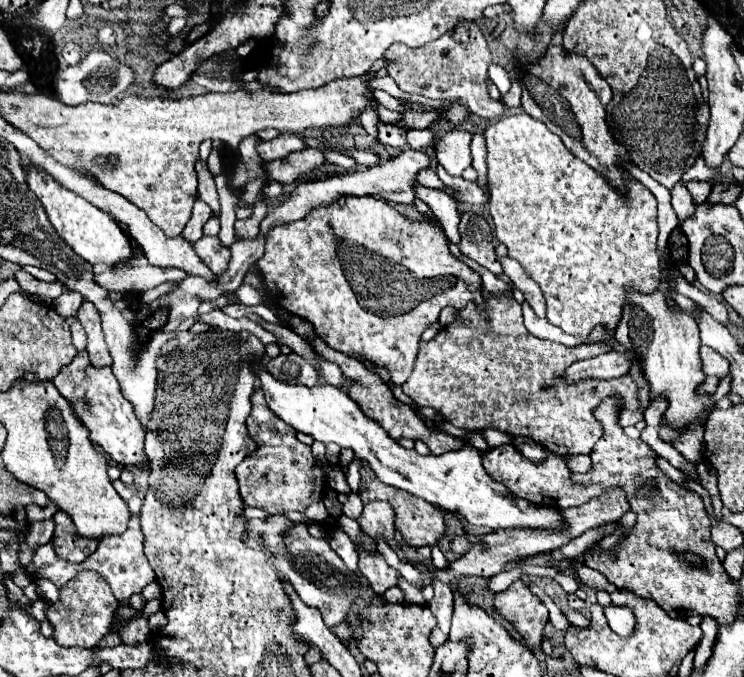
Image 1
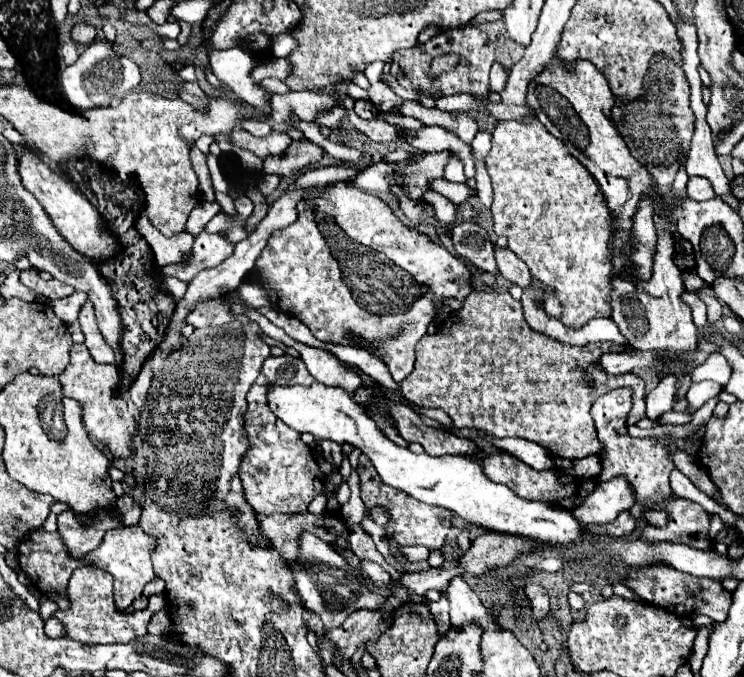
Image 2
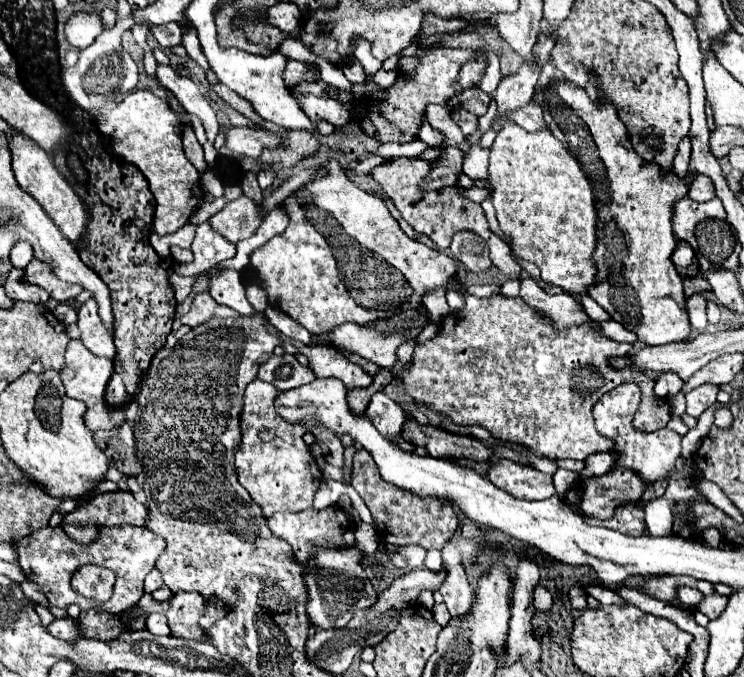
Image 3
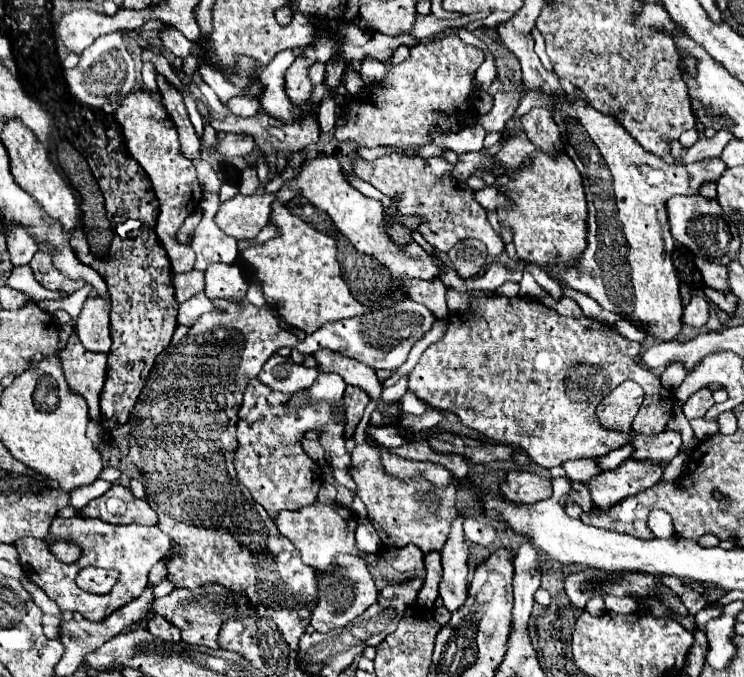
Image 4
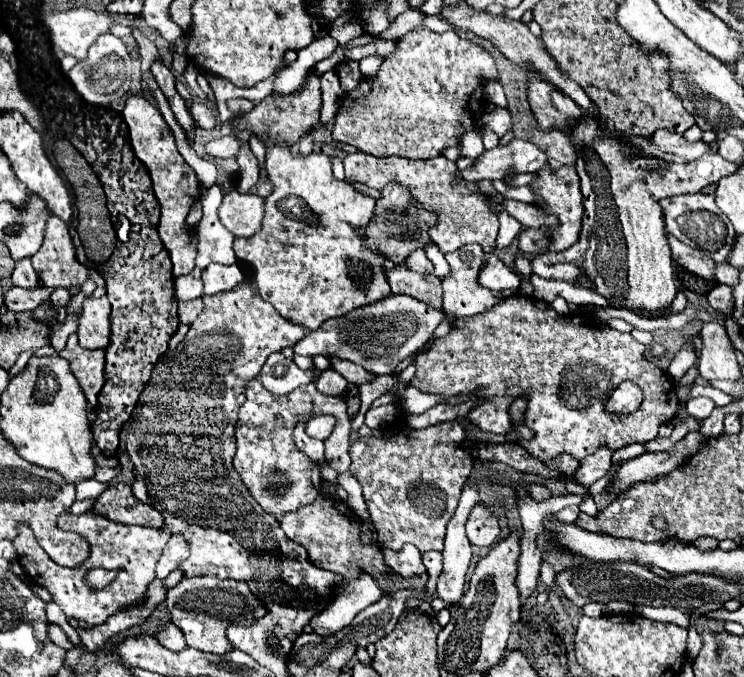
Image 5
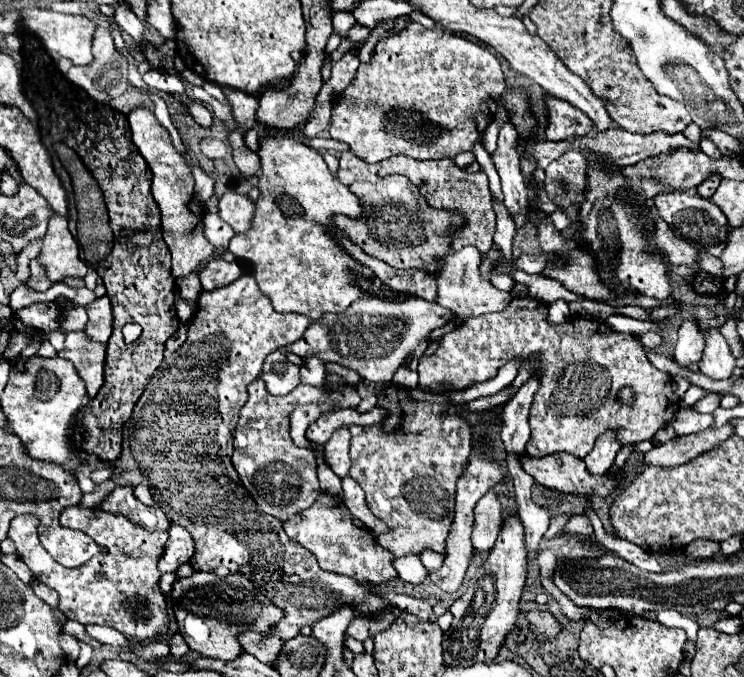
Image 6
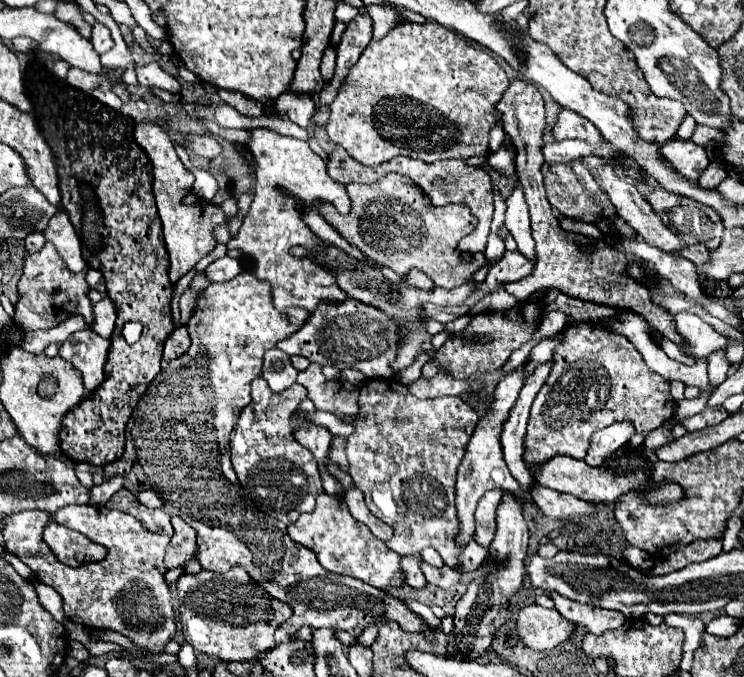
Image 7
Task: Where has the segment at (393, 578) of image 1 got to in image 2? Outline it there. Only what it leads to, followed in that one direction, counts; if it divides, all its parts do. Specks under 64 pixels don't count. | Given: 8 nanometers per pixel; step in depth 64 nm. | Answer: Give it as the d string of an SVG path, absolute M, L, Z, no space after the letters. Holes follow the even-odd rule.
M362 560L362 570L370 576L370 580L372 580L376 586L388 586L388 582L390 582L390 574L388 574L384 568L380 568L378 564Z

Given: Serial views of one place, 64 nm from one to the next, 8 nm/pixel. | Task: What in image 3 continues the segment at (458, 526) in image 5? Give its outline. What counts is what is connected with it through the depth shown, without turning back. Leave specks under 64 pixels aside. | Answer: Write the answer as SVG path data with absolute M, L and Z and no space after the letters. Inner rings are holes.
M448 544L442 550L442 562L446 568L446 578L444 578L444 584L438 588L438 592L442 594L450 616L456 618L466 614L472 608L474 590L468 584L462 556L458 554L458 550L454 550L452 544Z

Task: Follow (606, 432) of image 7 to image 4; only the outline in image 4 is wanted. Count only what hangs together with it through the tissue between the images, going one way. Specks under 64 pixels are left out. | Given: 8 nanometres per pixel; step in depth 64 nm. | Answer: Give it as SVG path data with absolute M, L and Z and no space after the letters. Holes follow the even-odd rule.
M596 458L567 460L561 466L573 481L583 484L586 484L592 476L601 473Z

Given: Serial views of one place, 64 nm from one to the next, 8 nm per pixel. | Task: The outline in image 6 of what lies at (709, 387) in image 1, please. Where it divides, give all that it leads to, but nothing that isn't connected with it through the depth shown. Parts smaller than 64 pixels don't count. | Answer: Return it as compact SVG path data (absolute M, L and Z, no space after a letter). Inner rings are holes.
M720 392L706 394L702 400L698 400L698 402L694 404L694 410L696 410L696 412L704 412L704 414L712 414L712 412L720 406L720 400L722 400L722 394L720 394Z

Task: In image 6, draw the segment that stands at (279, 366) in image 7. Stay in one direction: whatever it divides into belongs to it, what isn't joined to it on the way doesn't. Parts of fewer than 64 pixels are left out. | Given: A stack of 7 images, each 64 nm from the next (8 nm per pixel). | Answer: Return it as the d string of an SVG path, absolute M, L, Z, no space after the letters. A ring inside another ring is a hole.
M276 350L266 356L264 368L260 378L266 382L266 388L270 394L288 394L292 388L300 384L298 376L298 366L288 362L284 350Z

